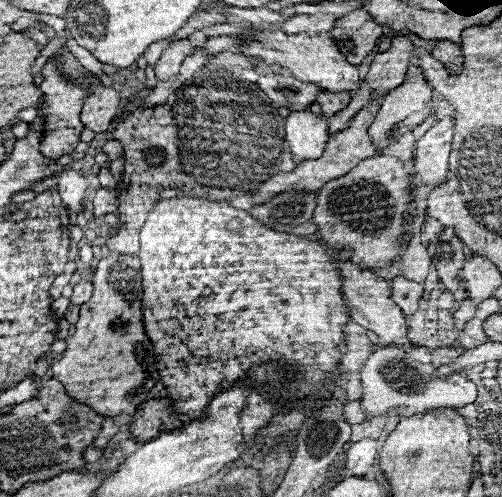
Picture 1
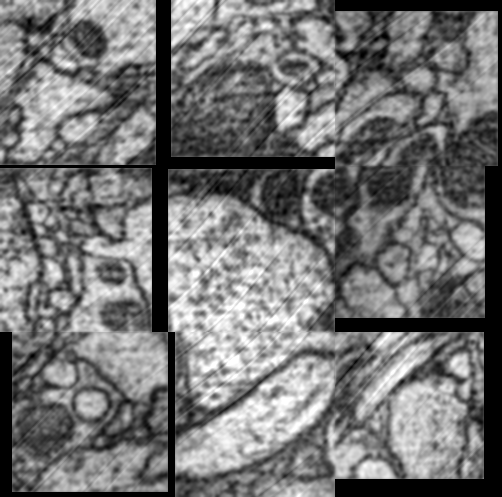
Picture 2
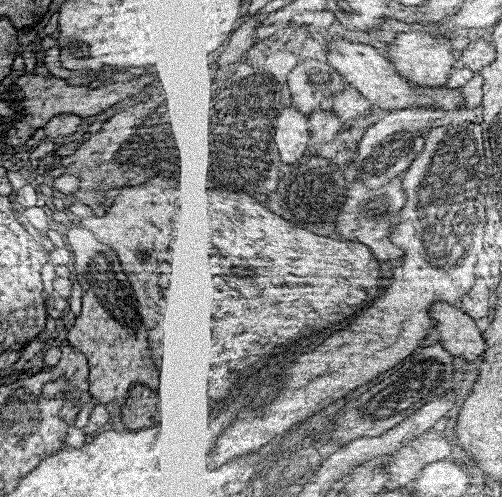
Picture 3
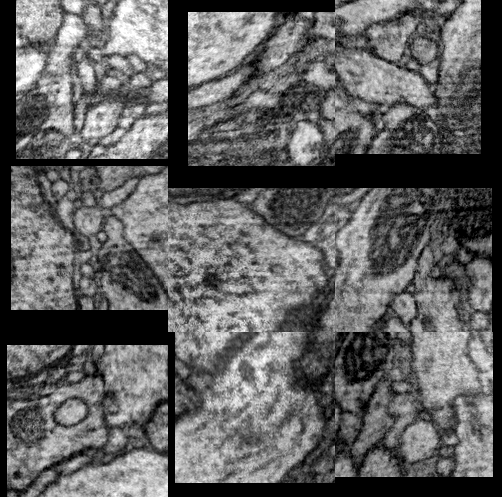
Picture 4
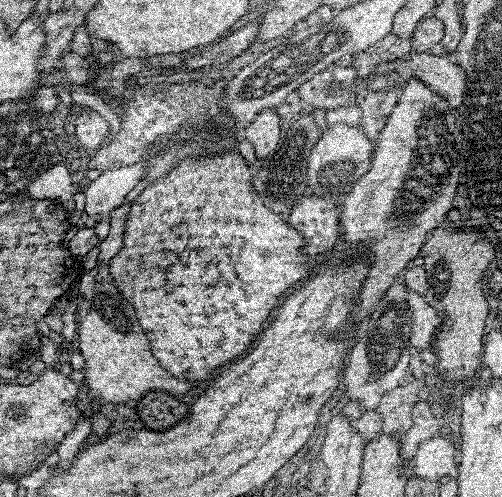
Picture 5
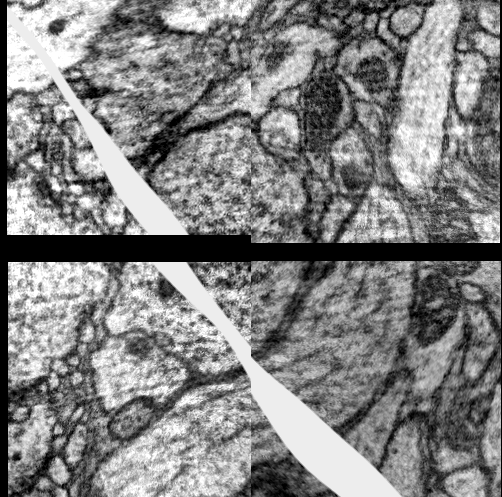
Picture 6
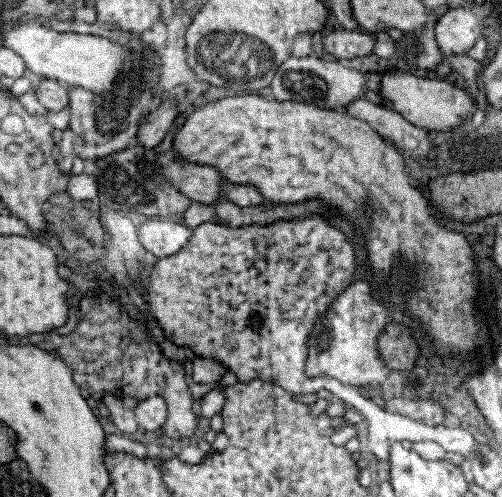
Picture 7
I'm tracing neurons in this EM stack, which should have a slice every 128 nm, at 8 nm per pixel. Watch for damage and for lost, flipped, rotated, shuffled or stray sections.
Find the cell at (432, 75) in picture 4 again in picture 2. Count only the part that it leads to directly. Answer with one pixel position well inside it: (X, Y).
(431, 106)

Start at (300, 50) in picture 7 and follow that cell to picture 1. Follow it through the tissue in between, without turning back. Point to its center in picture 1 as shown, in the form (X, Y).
(406, 294)

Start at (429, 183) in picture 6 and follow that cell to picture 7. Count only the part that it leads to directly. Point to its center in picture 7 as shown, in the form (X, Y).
(81, 60)

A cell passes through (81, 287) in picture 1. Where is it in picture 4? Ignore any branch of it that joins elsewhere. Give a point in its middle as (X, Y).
(87, 287)

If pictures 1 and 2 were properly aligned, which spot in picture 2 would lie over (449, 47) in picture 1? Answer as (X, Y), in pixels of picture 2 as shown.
(456, 49)

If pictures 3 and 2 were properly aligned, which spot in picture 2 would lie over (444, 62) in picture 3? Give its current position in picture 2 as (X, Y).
(409, 63)

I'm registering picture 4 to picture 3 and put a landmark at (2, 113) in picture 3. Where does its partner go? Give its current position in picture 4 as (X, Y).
(39, 101)

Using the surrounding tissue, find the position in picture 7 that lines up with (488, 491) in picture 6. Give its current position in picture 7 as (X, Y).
(467, 27)

